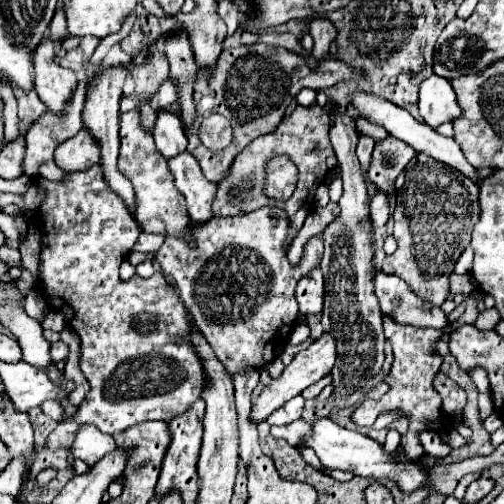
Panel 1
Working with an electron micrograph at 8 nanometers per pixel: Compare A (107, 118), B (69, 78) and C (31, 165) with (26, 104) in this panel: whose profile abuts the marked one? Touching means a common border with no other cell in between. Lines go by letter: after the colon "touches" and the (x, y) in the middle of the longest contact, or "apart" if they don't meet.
A: apart
B: touches (41, 100)
C: touches (39, 118)

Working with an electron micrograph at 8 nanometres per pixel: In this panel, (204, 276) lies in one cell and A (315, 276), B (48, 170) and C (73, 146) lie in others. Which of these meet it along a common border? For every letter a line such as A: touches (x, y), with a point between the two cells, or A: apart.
A: touches (296, 285)
B: apart
C: apart

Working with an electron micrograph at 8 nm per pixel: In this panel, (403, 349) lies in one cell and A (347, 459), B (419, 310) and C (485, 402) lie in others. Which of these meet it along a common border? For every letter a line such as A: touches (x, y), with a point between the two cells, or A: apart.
A: touches (409, 458)
B: touches (411, 324)
C: apart

